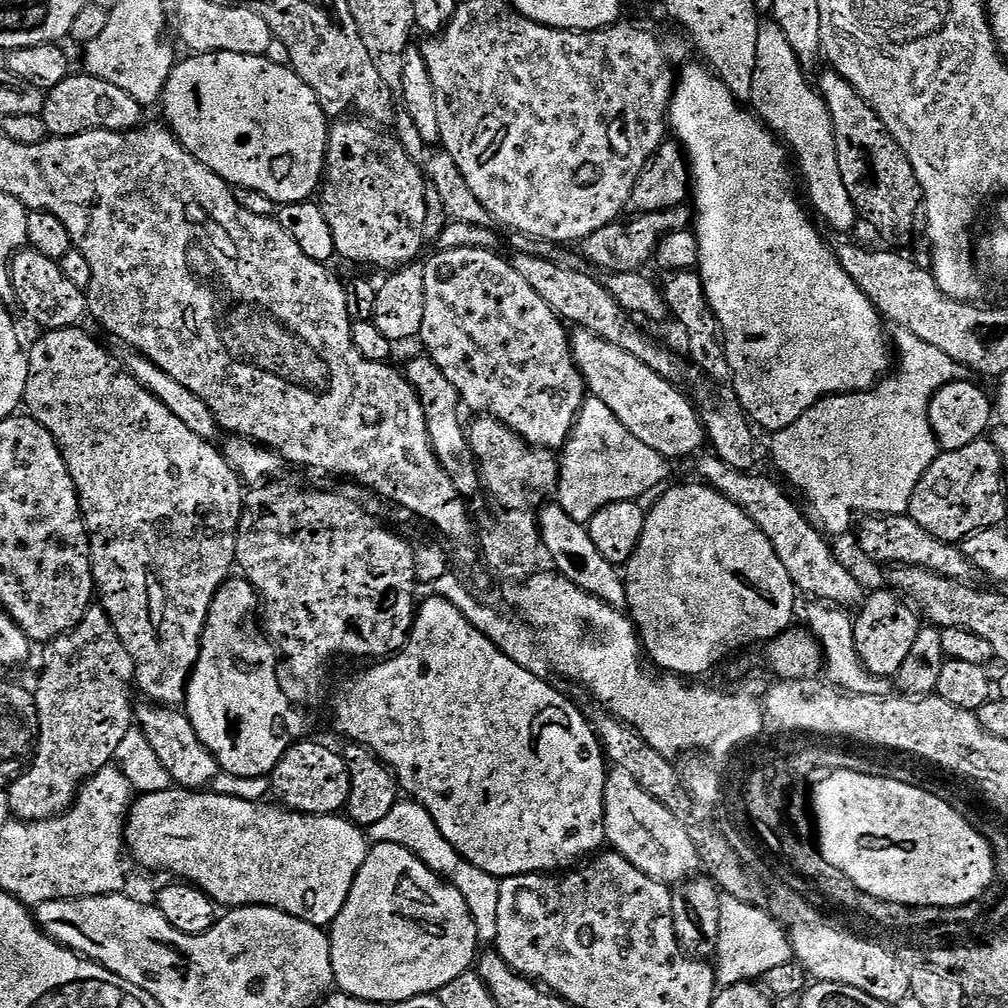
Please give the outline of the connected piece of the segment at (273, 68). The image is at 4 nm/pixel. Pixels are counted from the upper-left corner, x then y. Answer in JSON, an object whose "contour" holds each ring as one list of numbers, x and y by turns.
{"contour":[[206,52,203,54,192,54,187,58,189,60,181,59,176,67,172,69,162,97,165,116,163,119,166,121,167,127,176,133,176,139,183,144,188,152,194,154,194,158,198,158,198,162,202,162,207,168,214,170,214,174,218,174,227,184,233,185,237,189,249,188,250,191,257,192,258,195,265,196,268,200,273,200,276,206,312,200,315,197,315,192,317,195,321,191,322,181,326,176,328,133,330,131,330,120,327,120,329,117,326,115,326,109,314,94,314,90,310,90,310,86,306,81,298,73,293,72,291,67,275,65,266,56,247,56,246,54,230,54,229,52]]}

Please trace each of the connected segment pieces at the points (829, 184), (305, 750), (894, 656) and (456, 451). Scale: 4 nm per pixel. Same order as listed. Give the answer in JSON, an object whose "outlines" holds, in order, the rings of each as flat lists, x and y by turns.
{"outlines":[[[774,22,760,26,757,50,757,68,751,95,760,103,759,115,765,124,790,149,798,172,804,175,804,184,812,198,811,207,820,211,819,219,829,224,836,234,852,234,858,221,858,213,846,190,846,182,840,173,840,159,836,153,836,139,832,119,824,97,815,87,808,85,805,69,794,54,794,46,786,42,786,34]],[[311,738,299,740,286,750,282,762,273,770,270,777,271,791,277,796,283,807,291,808,293,812,300,812,304,816,334,816,343,813,350,798,350,770,346,770,346,762,339,751,327,748,324,744,315,744]],[[883,591,876,592,873,596,871,593,859,609,860,617,857,615,854,620,854,642,860,655,860,663,867,672,875,676,896,678,913,649,914,640,918,638,922,620,917,609,901,599,895,591]],[[420,354,420,357,410,361,408,366,405,366,404,373,423,402,432,448,442,467,453,476,463,465,477,467,475,456,472,455,471,448,468,446,465,429,458,425,460,412,462,413,462,402,457,391,454,390,454,386,450,385,450,380,442,374,437,364,424,354]]]}

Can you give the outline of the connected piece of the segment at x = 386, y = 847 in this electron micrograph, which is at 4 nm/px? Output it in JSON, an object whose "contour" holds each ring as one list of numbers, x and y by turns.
{"contour":[[372,844,369,847,366,862,362,862,362,866,354,878,354,886,346,898,346,906,342,906,342,914,338,914,338,918,330,925,330,939,335,987,345,996,369,1000,378,1006,391,1006,394,1002,439,993,440,989,445,988,450,982,454,982,454,978,469,971,477,963,478,949,481,947,480,935,474,918,470,914,470,906,466,906,466,898,462,898,462,894,454,885,449,884,446,880,441,880,435,872,428,869,413,852,393,844]]}

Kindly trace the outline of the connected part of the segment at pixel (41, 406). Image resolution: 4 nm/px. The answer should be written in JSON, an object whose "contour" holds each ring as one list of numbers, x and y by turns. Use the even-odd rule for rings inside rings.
{"contour":[[83,327,54,328,45,331,33,342,28,353,28,377,24,391,23,407,27,415,37,420,54,438,62,458,66,462,66,470,70,470,70,478,80,495,80,513,84,516,84,525,88,531,88,545,92,559,92,583,99,607,110,618,118,638,122,638,122,646,130,654,136,667,135,687,145,692,147,699,154,704,180,706,185,703,188,695,188,680,192,677,194,666,198,662,202,634,206,626,206,618,210,610,210,602,214,602,214,594,224,585,225,580,233,575,236,564,236,547,240,533,240,519,244,513,246,488,240,476,232,469,223,451,213,441,203,440,182,418,177,418,150,389,142,385,128,371,125,361,111,356,94,337,83,332]]}

